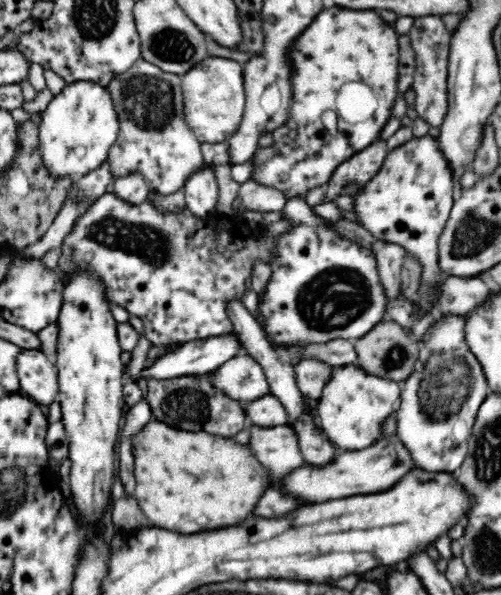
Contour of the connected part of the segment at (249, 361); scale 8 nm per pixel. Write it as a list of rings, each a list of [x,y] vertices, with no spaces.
[[[247,353],[229,358],[212,371],[215,385],[219,385],[231,399],[248,404],[270,393],[269,384],[259,362]]]

